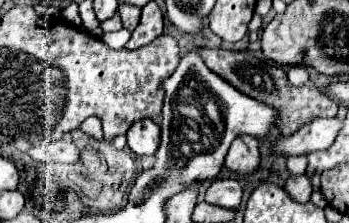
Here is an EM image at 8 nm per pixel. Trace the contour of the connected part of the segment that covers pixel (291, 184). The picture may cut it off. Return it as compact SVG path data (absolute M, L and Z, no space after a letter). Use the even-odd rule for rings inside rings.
M306 174L302 176L290 176L286 182L286 192L296 200L296 202L308 202L312 196L312 182Z

